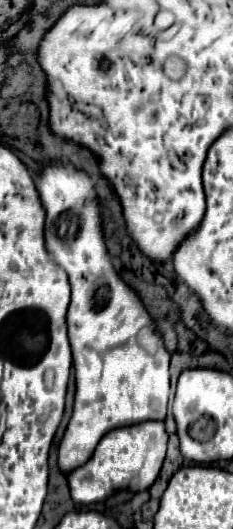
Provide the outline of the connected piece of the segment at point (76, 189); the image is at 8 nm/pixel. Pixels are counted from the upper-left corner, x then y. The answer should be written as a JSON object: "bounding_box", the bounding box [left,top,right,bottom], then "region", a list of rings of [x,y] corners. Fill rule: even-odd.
{"bounding_box":[35,166,169,476],"region":[[[49,166],[41,176],[35,178],[39,196],[43,200],[47,212],[45,224],[45,244],[51,256],[55,256],[57,264],[69,276],[71,284],[71,306],[67,312],[69,326],[69,342],[73,350],[73,366],[77,378],[75,406],[63,440],[59,444],[59,470],[67,476],[75,468],[83,466],[99,440],[113,428],[131,426],[145,420],[165,420],[167,412],[167,396],[169,396],[169,352],[163,346],[163,338],[159,336],[153,320],[149,318],[145,306],[137,298],[133,290],[127,290],[123,282],[119,282],[119,274],[111,266],[111,258],[105,250],[103,230],[101,230],[101,206],[97,194],[93,190],[93,180],[87,178],[77,168],[71,166]]]}

